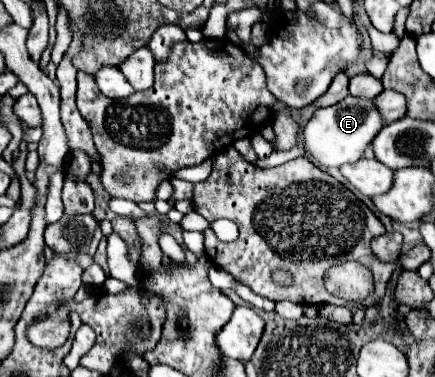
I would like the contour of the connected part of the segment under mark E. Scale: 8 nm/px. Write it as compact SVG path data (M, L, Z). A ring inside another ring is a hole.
M346 96L340 104L318 108L314 116L308 120L308 124L302 128L306 158L318 168L330 168L330 166L356 162L362 158L362 152L366 150L366 146L370 146L370 142L380 132L380 128L382 128L380 114L376 112L372 100Z

